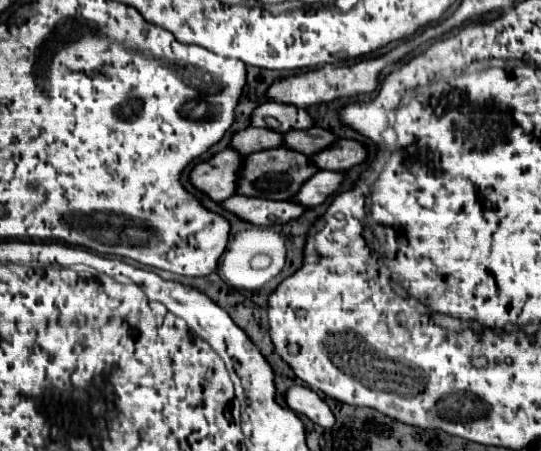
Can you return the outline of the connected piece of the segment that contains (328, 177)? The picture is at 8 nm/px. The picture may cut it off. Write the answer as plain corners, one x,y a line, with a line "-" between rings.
319,170
315,172
301,188
299,192
291,198
291,202
301,204
305,208
313,208
325,202
327,196
335,194
335,190
339,188
343,176
339,172
329,172
329,170

